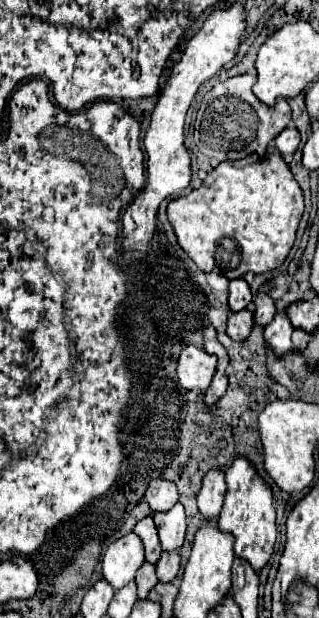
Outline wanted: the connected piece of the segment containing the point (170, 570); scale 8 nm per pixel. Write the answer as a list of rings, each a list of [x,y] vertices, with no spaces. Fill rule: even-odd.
[[[163,551],[161,559],[157,561],[157,577],[159,581],[173,581],[179,573],[181,557],[177,551]]]

